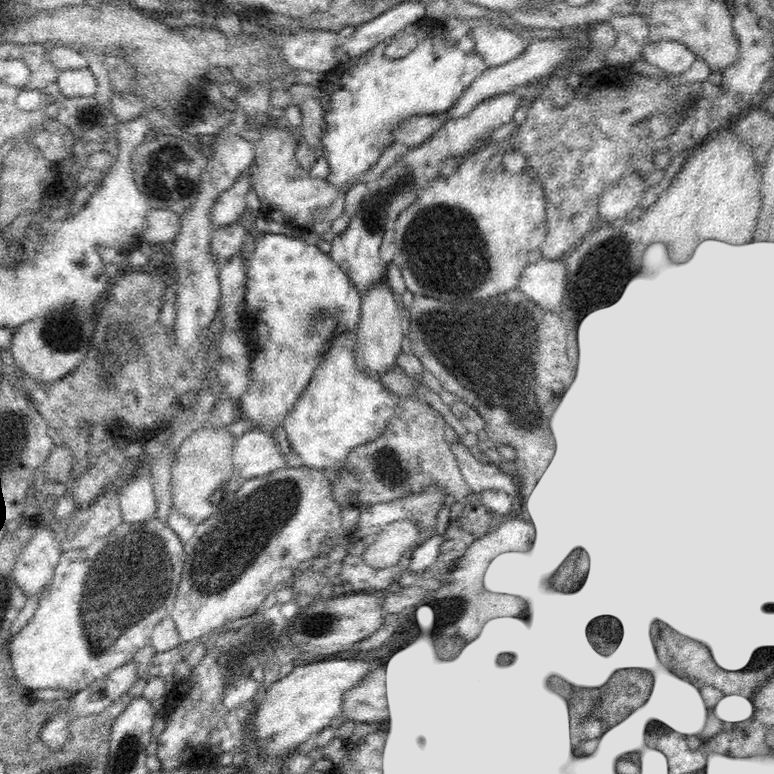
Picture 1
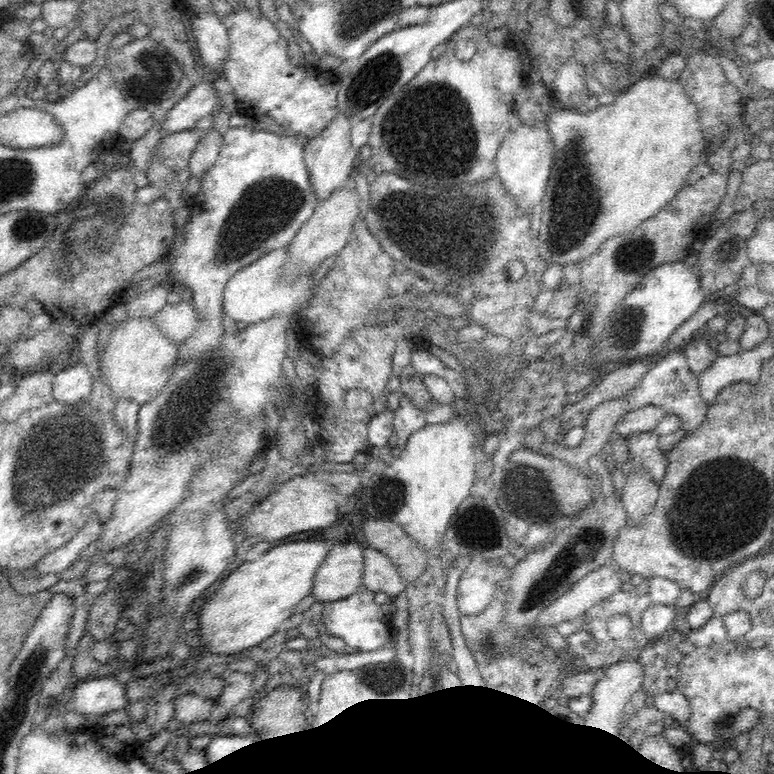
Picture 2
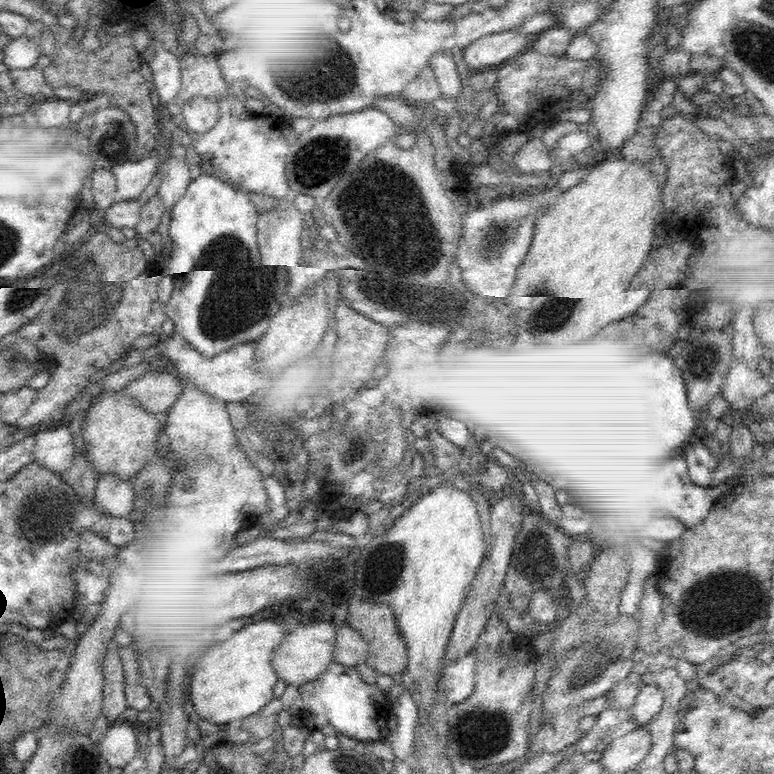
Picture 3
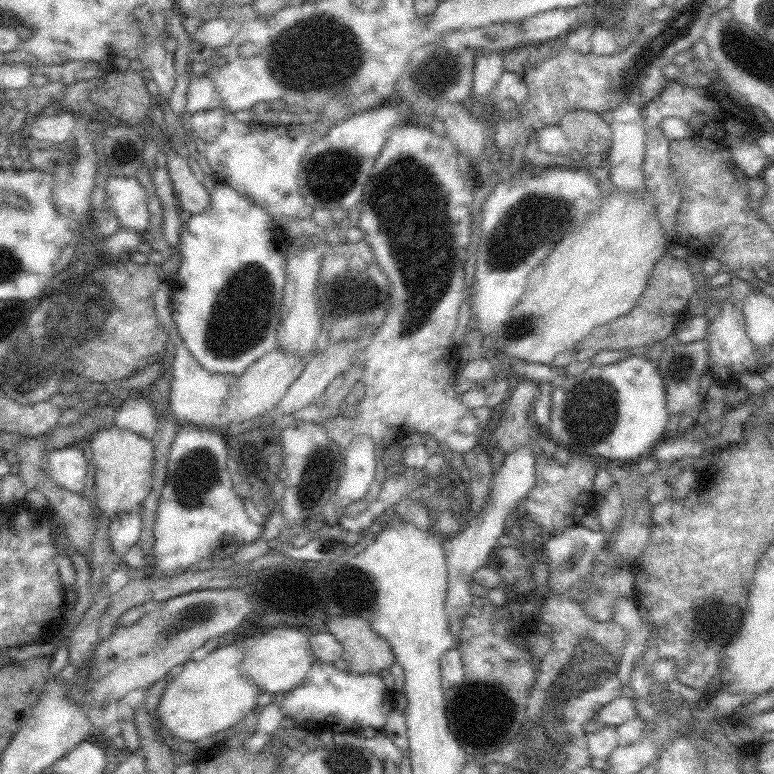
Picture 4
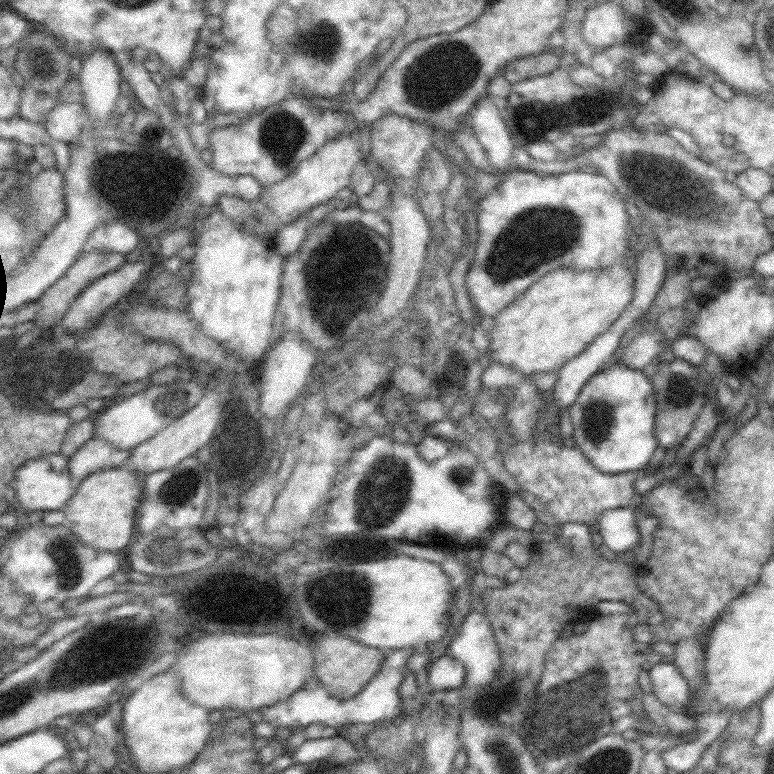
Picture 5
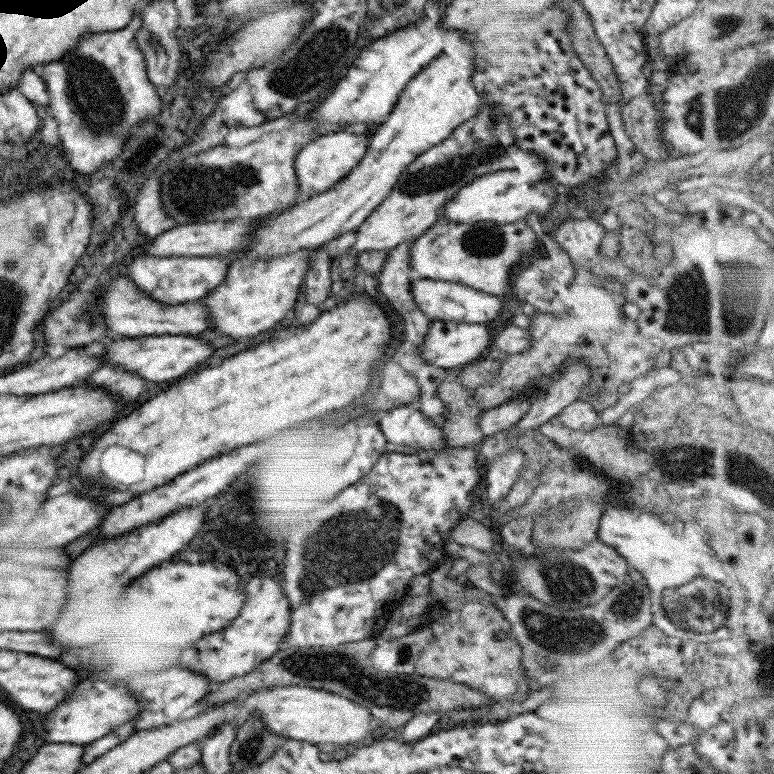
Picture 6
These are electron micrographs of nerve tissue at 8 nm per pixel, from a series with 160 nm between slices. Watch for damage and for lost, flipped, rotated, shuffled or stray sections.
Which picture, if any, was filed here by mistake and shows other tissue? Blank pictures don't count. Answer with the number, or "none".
6

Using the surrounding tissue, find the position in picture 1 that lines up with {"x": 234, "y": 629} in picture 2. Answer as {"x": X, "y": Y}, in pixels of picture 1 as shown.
{"x": 267, "y": 747}

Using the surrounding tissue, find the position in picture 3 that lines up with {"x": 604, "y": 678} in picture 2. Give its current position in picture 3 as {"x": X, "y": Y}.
{"x": 603, "y": 761}

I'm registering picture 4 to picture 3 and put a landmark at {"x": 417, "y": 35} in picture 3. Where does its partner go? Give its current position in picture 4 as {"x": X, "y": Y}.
{"x": 445, "y": 13}

